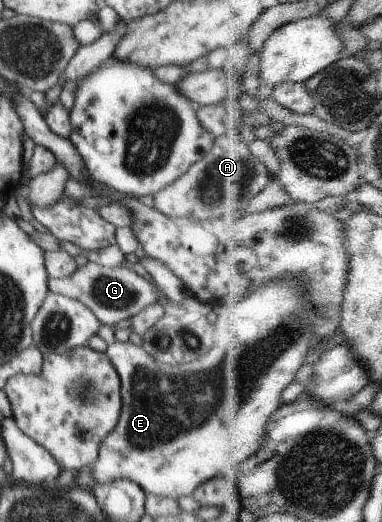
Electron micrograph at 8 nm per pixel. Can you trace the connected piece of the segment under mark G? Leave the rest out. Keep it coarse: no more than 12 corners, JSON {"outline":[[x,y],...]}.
{"outline":[[89,261],[48,289],[86,304],[103,325],[164,295],[127,267]]}

